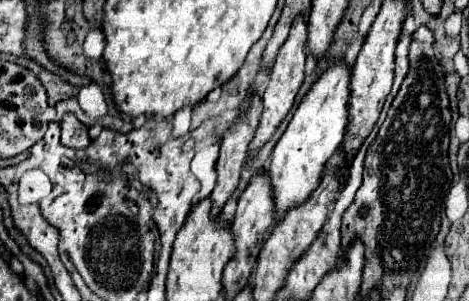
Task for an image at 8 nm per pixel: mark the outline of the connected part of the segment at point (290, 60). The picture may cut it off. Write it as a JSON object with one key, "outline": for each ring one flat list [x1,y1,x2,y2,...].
{"outline":[[300,14,294,22,292,22,292,28,290,28,290,36,286,38,286,42,282,44,282,48,278,50,276,54,276,60,272,64,272,70,270,70,270,82,266,86,266,92,262,96,264,100,264,112,262,112,262,118,260,118,260,126,256,130,256,136,250,144,250,156,256,154,256,150,270,140,270,136,274,134,274,130,280,126,280,122,284,120,284,116,290,112,292,104,294,104,294,98,302,86,302,80,304,80,304,60,306,60,306,42,308,42,308,22,306,22,306,14]]}

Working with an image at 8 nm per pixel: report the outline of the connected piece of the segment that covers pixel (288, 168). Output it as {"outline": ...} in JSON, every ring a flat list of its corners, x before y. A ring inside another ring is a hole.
{"outline":[[336,58,312,82,310,90,300,100,286,132,282,134,272,152,272,162,268,170,274,186,276,220,282,218,288,208,304,202,312,194,314,186,320,182,324,164,340,148,344,140,348,126,348,100,350,100,350,66,346,64,344,58]]}

